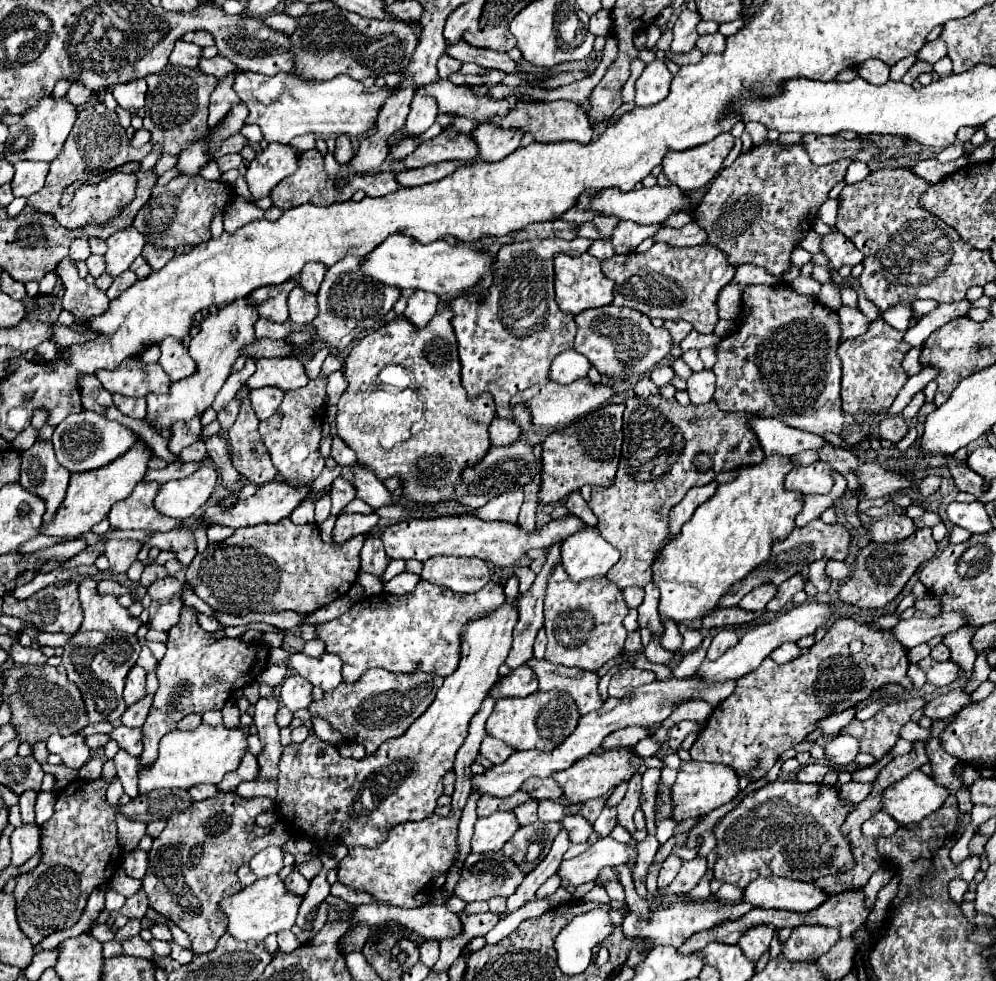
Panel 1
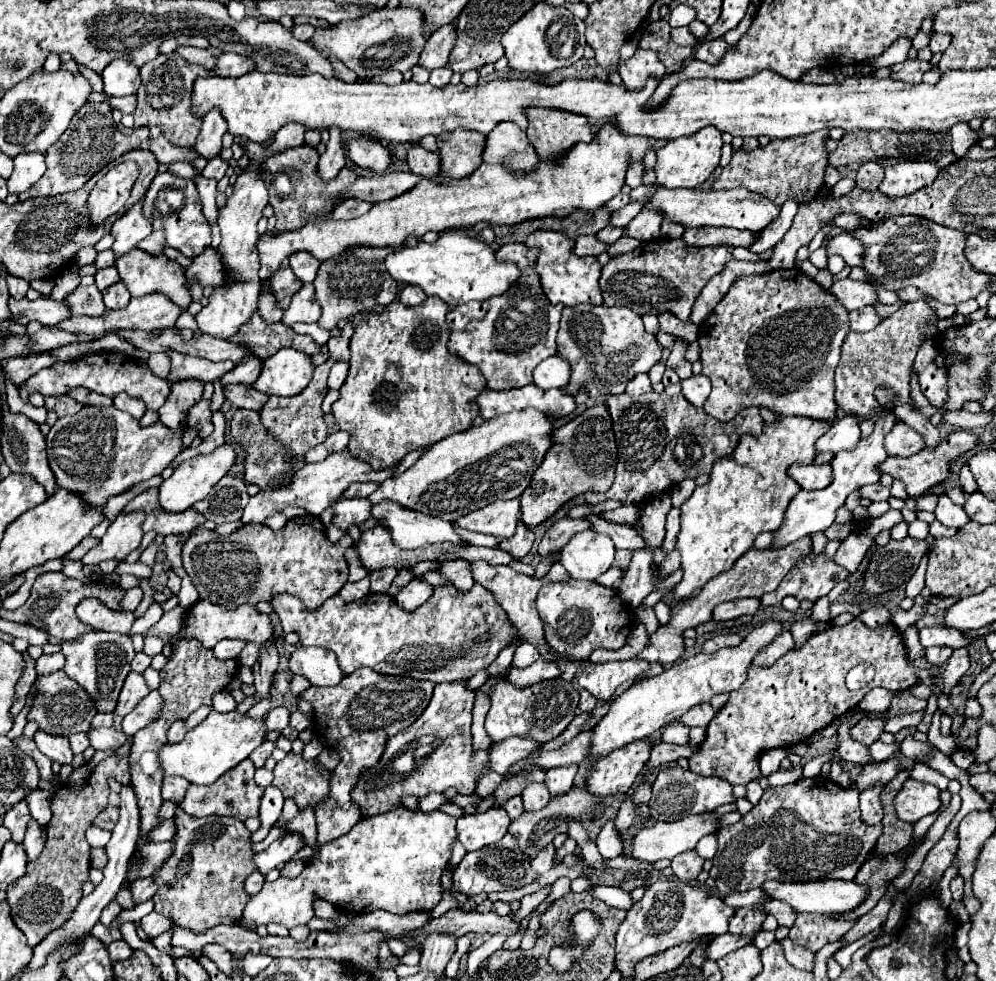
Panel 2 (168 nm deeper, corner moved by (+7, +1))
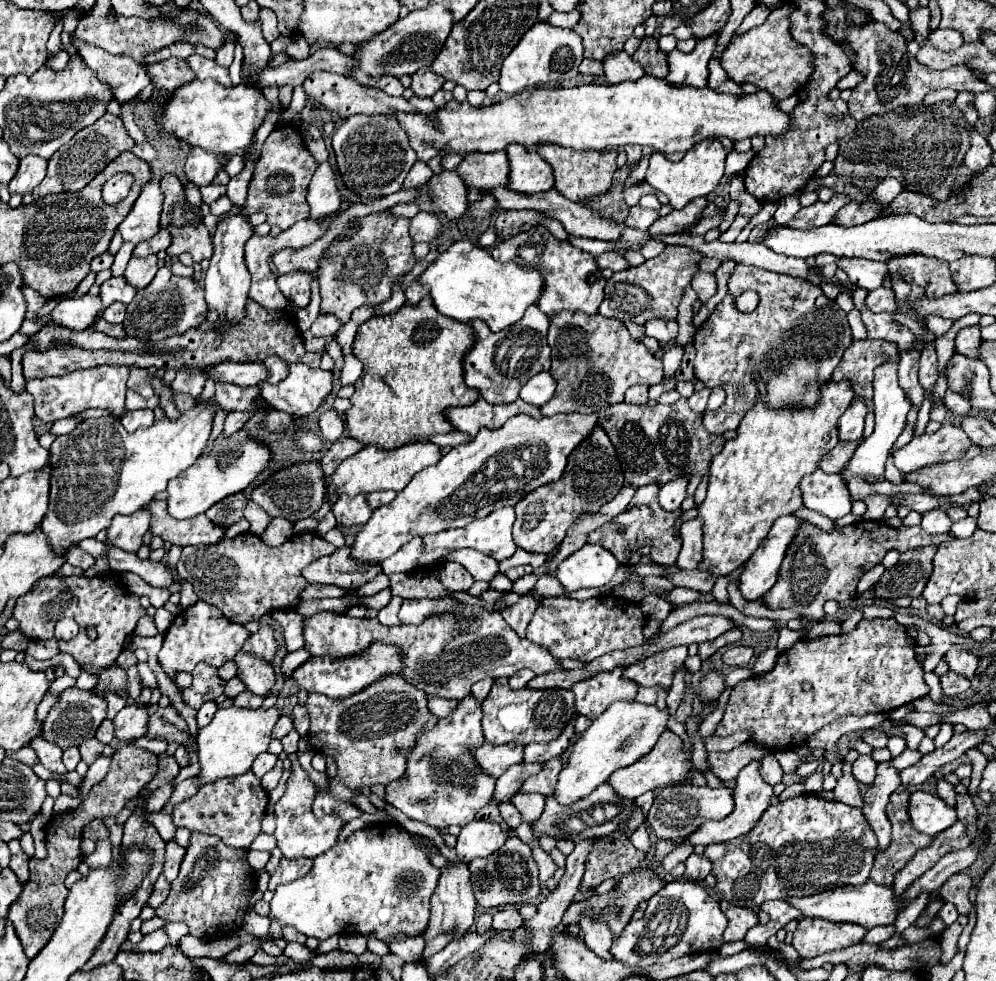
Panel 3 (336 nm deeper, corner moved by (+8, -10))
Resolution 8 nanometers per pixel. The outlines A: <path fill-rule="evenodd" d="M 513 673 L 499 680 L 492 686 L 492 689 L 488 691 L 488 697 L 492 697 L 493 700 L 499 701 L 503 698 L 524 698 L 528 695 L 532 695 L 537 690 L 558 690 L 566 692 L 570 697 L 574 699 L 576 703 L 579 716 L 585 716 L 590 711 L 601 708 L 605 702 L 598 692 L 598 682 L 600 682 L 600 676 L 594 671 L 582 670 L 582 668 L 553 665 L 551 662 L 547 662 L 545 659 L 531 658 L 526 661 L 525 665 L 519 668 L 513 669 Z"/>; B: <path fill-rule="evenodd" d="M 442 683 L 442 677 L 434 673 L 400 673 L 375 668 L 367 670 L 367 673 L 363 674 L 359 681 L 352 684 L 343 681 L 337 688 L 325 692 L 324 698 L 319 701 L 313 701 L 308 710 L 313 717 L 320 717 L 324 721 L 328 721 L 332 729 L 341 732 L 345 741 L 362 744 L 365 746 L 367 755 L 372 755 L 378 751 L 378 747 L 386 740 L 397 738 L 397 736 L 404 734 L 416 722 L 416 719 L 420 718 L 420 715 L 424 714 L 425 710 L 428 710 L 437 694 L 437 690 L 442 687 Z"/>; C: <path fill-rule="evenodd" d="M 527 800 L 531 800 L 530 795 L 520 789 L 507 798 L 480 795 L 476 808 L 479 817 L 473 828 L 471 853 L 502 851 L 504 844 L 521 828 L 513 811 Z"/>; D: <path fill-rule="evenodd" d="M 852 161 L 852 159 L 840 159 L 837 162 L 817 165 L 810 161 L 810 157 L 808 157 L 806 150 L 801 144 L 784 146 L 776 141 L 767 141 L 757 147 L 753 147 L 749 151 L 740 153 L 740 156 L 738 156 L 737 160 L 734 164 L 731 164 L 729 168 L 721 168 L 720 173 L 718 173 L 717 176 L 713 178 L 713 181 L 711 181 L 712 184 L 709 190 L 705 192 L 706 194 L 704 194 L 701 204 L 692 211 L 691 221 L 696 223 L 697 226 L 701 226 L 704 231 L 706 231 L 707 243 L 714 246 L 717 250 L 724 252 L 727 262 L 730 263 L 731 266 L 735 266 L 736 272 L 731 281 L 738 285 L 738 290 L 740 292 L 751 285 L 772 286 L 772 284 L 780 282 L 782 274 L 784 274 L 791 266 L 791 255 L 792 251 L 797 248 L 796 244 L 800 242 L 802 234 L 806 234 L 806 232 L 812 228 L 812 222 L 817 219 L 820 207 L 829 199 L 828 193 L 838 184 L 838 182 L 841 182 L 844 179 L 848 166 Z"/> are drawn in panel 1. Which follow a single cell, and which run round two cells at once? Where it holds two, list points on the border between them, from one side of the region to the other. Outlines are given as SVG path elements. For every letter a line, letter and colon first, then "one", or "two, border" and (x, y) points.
A: two, border (525, 665), (533, 672), (539, 688)
B: one
C: two, border (512, 811), (495, 811), (489, 815), (479, 817)
D: two, border (735, 267), (742, 263), (755, 263), (779, 280)

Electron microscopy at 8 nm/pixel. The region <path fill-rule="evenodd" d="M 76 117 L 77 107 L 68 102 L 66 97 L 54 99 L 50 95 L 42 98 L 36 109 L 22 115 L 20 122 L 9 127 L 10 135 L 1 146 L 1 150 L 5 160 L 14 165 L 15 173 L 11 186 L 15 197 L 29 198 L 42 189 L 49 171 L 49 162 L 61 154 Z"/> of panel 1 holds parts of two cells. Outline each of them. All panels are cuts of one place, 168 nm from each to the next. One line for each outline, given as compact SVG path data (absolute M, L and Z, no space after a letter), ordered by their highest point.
M50 95L42 98L36 109L29 110L21 116L20 122L9 127L10 135L1 146L5 160L12 165L20 161L52 162L61 154L76 117L77 107L68 102L66 97L54 99Z
M20 161L13 165L15 173L11 186L15 197L29 198L42 189L49 171L49 163Z

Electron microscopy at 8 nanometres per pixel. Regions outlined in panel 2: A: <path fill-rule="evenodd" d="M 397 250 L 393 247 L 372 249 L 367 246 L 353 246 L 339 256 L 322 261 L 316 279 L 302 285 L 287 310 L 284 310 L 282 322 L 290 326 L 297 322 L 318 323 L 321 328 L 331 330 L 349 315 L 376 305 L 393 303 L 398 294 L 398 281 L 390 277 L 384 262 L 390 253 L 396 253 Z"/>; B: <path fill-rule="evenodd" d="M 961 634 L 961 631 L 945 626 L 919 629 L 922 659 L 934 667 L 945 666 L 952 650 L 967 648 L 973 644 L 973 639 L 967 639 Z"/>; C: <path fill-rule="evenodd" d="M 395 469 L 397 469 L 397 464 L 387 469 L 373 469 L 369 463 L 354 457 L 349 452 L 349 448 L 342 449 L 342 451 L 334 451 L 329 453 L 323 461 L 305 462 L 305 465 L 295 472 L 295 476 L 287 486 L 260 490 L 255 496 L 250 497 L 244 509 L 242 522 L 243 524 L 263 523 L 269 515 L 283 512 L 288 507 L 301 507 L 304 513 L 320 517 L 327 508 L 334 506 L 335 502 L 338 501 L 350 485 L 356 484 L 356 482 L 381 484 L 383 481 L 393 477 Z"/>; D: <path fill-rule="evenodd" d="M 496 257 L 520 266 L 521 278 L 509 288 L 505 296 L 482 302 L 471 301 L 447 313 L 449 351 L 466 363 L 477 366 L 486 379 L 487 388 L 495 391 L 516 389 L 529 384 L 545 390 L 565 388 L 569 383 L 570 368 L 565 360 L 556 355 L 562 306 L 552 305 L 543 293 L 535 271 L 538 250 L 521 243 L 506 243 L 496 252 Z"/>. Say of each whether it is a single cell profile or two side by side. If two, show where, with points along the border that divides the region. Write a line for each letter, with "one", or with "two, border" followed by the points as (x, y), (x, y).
A: two, border (312, 282), (315, 290), (314, 295), (321, 309), (318, 322)
B: two, border (922, 649), (931, 645), (945, 645), (951, 650)
C: one
D: two, border (555, 354), (544, 358), (534, 367), (531, 373), (532, 383)

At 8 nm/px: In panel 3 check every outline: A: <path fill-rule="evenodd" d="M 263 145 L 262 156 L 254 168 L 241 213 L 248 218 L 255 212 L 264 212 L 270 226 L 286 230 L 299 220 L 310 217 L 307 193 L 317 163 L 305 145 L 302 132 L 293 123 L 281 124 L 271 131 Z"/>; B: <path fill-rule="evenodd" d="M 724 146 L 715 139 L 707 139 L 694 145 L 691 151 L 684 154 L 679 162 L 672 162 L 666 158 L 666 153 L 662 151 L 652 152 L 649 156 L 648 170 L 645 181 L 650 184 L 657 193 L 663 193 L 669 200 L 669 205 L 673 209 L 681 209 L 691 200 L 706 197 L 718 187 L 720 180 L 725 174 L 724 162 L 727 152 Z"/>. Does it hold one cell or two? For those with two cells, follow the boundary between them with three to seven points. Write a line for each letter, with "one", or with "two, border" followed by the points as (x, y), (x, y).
A: one
B: one

